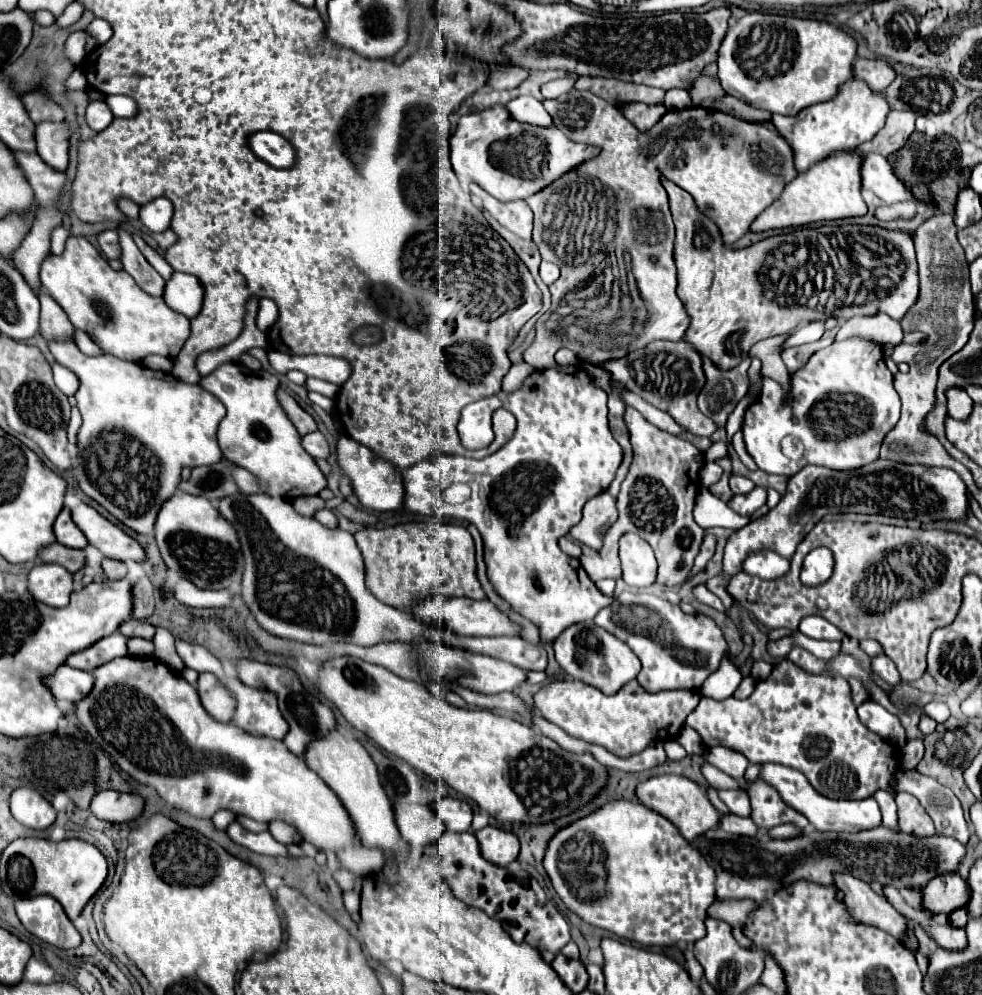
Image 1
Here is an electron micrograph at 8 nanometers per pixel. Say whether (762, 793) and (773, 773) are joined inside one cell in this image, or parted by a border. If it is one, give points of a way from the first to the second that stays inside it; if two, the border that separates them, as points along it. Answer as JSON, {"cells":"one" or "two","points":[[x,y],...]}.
{"cells":"two","points":[[759,778],[772,784],[789,806],[801,811],[801,814],[804,814],[809,819],[810,826]]}

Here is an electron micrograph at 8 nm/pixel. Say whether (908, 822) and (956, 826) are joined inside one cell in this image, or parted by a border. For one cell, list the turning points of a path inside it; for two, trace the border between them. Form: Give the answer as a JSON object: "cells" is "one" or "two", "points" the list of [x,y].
{"cells":"two","points":[[897,791],[908,792],[917,798],[921,806],[925,807],[927,814],[931,817],[938,835]]}

